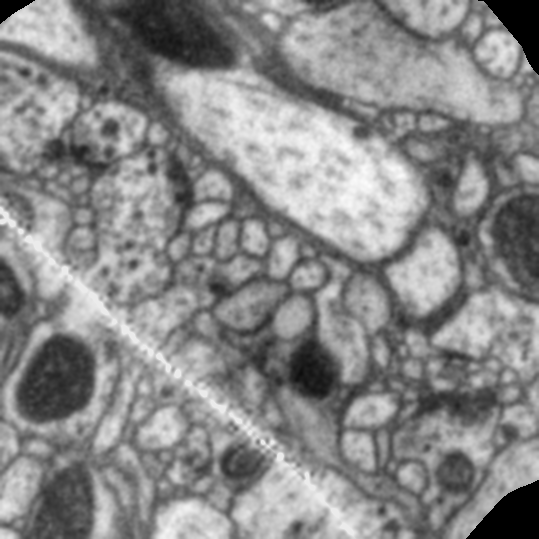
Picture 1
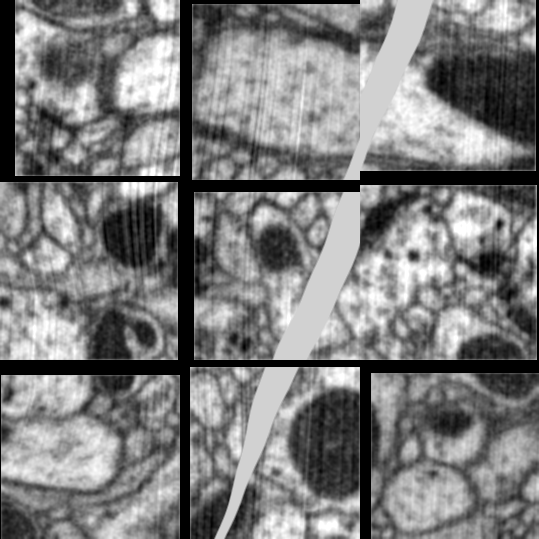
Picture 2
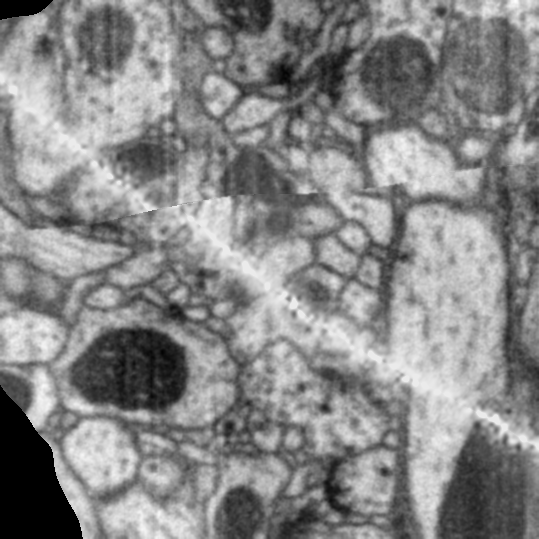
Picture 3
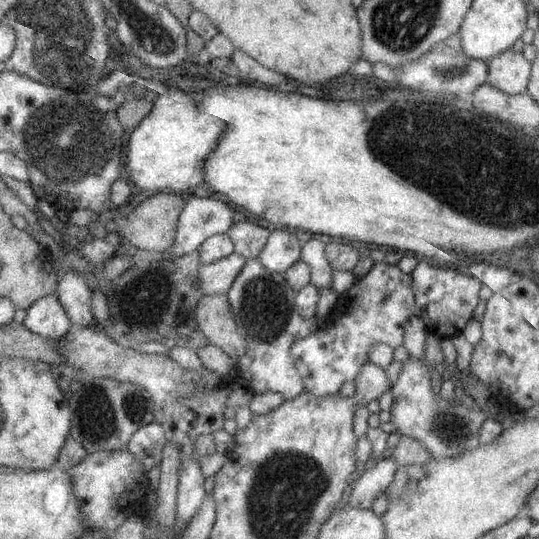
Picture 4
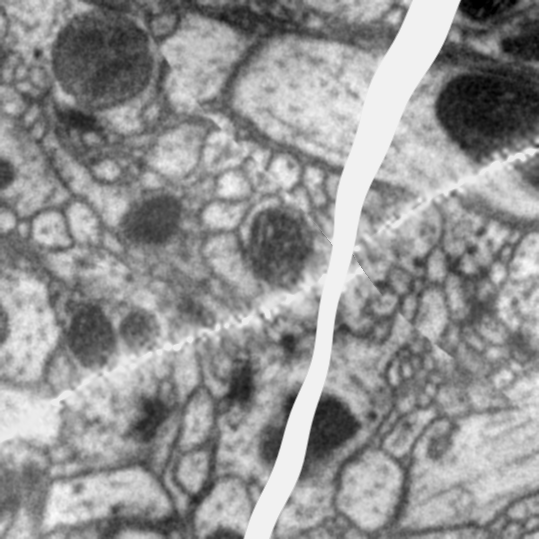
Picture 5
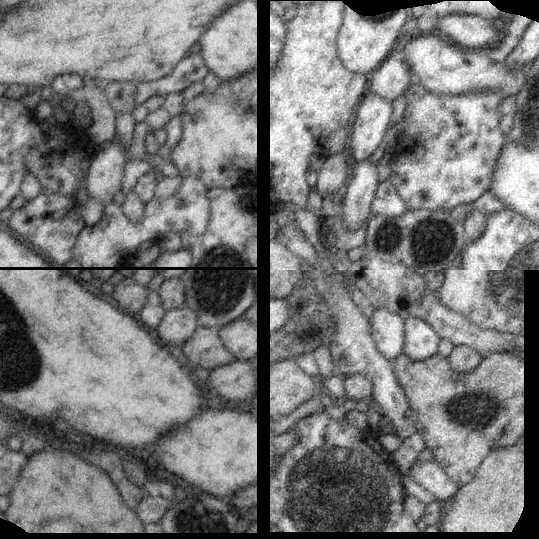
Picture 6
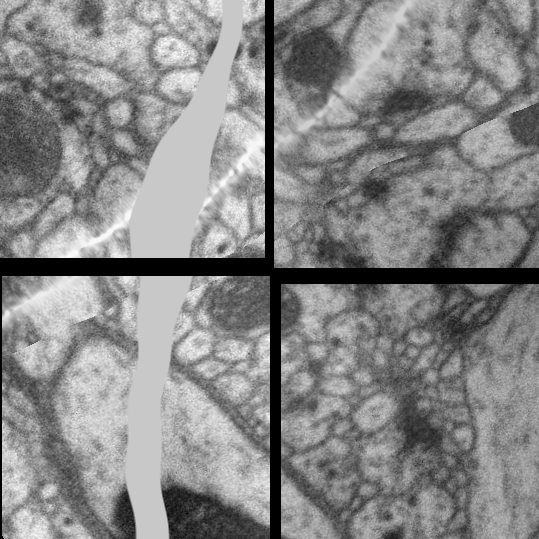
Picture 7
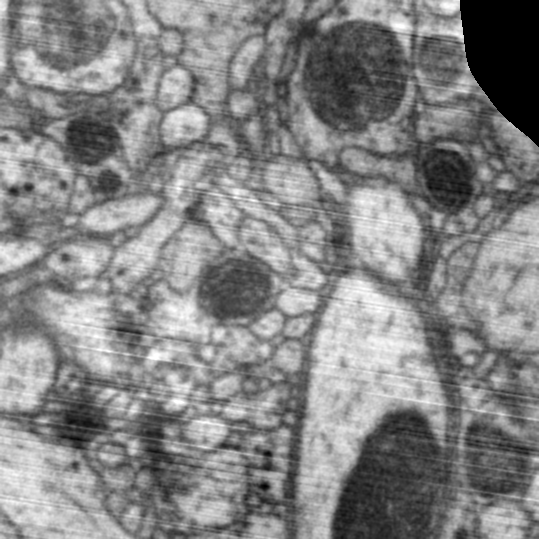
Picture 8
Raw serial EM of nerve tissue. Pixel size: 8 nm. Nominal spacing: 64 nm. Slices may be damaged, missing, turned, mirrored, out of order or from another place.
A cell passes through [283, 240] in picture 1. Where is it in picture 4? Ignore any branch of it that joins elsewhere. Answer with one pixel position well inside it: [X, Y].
[216, 278]

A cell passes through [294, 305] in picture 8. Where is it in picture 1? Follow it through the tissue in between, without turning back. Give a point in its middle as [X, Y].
[255, 241]

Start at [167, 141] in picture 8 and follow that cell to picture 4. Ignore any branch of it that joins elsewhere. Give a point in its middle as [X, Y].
[78, 297]

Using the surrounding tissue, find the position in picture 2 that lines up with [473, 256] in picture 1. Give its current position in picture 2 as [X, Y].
[117, 33]

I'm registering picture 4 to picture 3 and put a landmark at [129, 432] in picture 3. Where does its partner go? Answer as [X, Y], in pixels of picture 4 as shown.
[344, 517]

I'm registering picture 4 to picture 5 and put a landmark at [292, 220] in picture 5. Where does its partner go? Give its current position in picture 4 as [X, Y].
[277, 280]

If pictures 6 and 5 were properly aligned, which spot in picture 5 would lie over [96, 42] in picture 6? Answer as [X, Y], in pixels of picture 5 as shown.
[498, 446]

